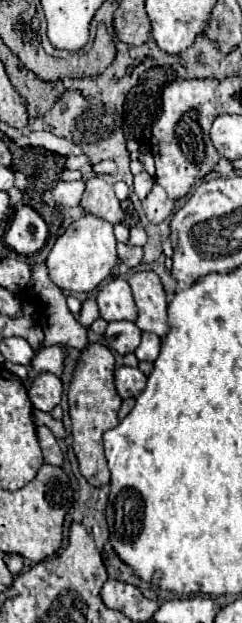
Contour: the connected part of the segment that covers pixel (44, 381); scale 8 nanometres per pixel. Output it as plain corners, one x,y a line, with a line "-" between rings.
38,373
28,389
30,401
36,409
50,413
62,397
62,381
54,373

